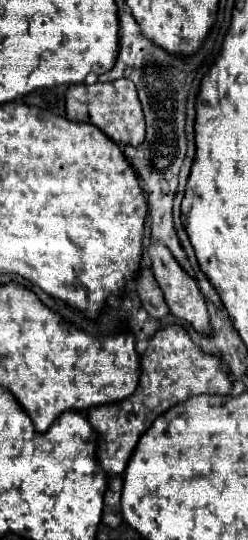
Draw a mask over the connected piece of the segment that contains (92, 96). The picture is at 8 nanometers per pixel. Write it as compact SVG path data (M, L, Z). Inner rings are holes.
M117 79L111 83L93 83L93 85L79 83L79 85L71 85L65 97L67 97L65 111L71 121L91 123L99 127L115 143L121 143L121 145L137 147L145 139L145 119L137 97L137 89L131 81Z

